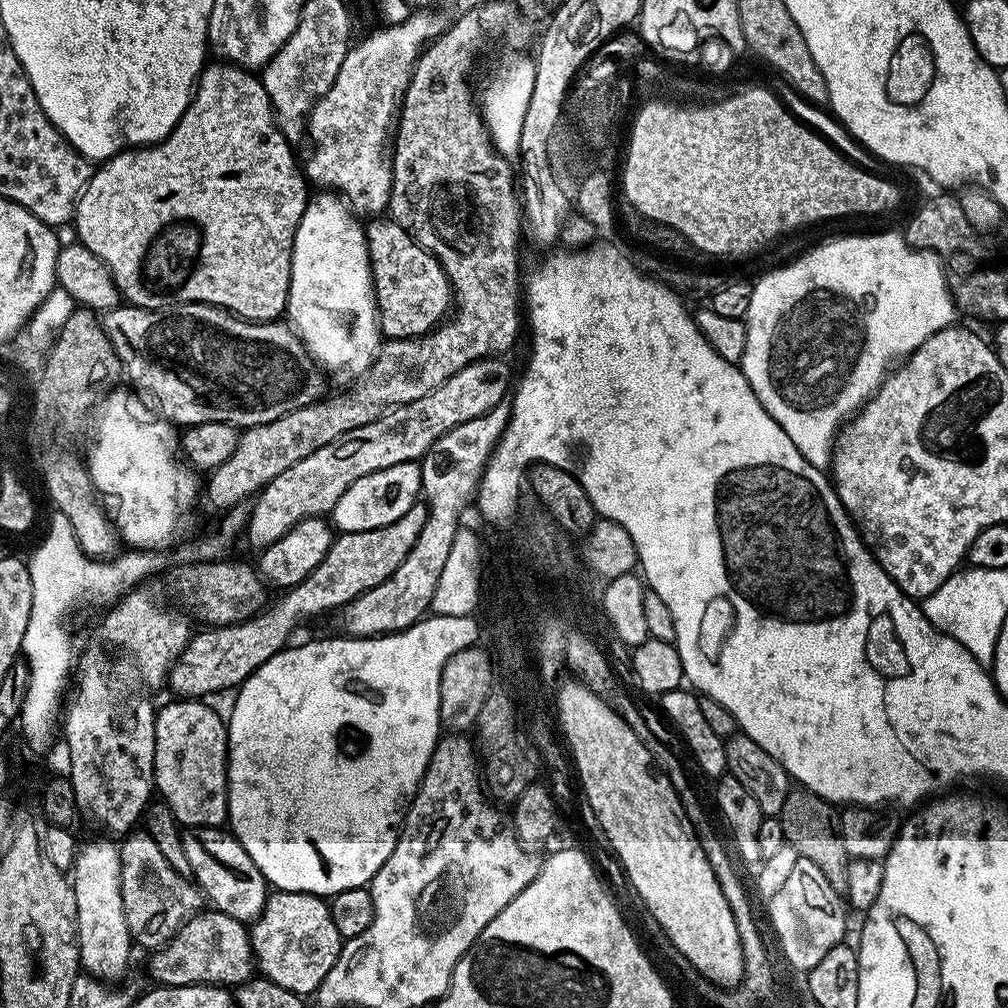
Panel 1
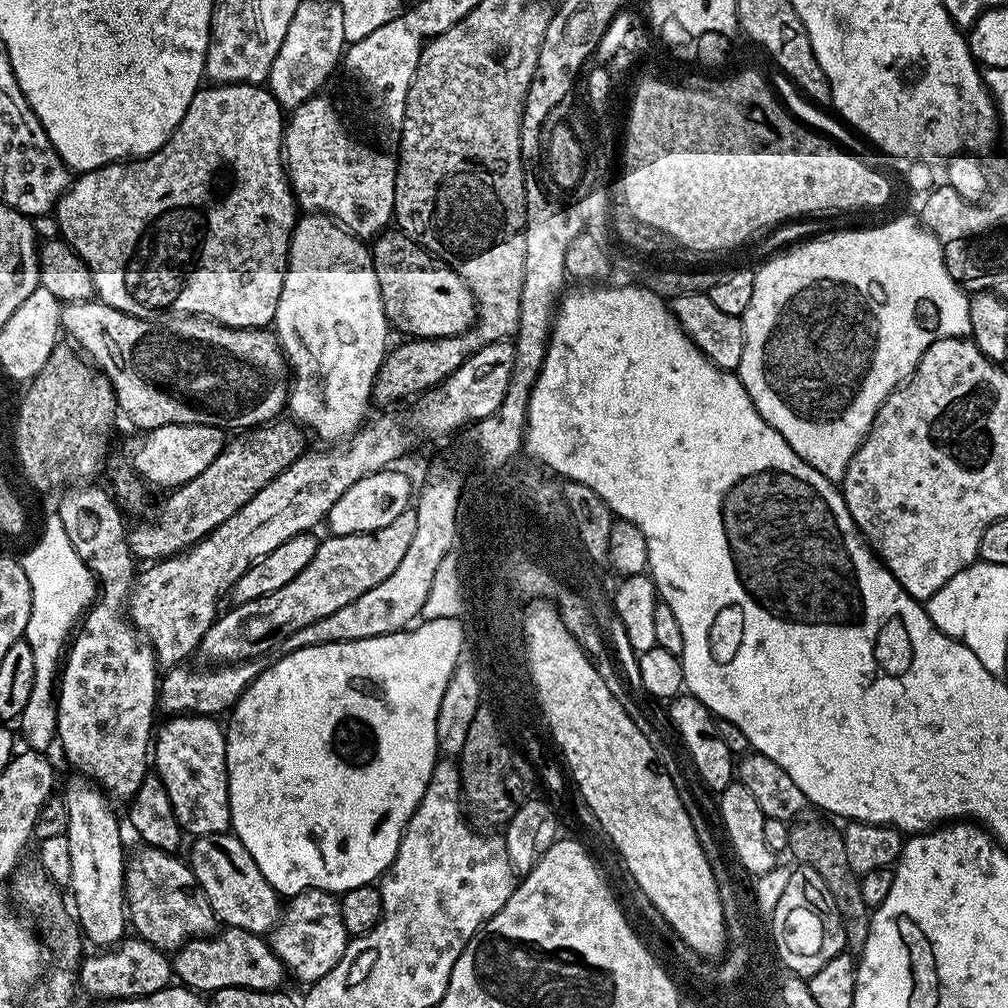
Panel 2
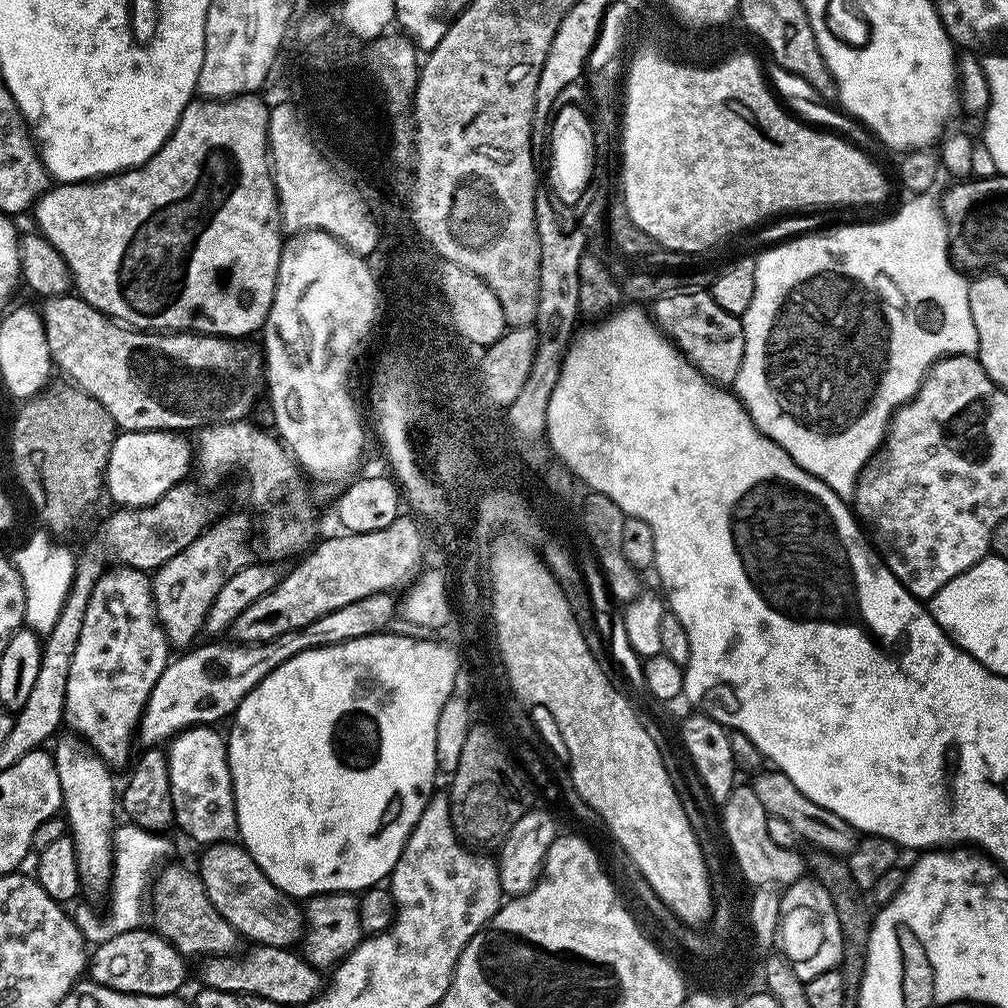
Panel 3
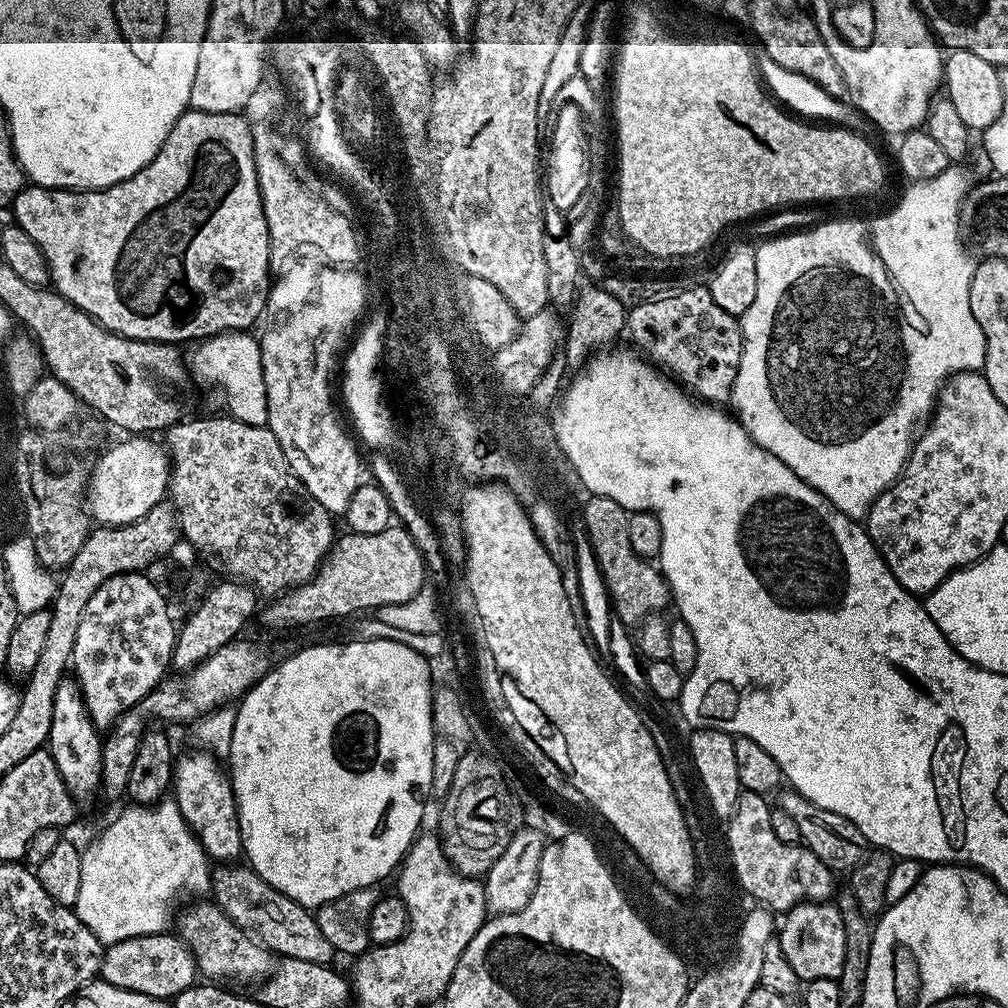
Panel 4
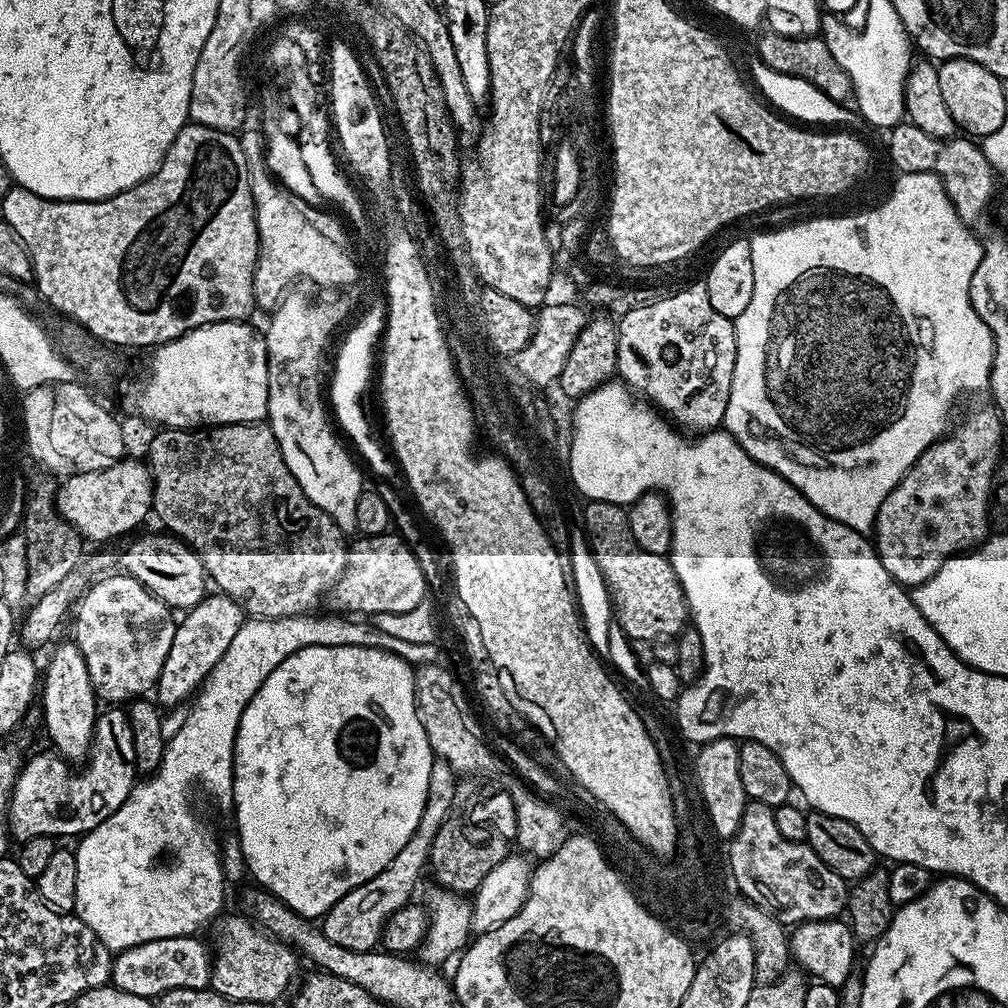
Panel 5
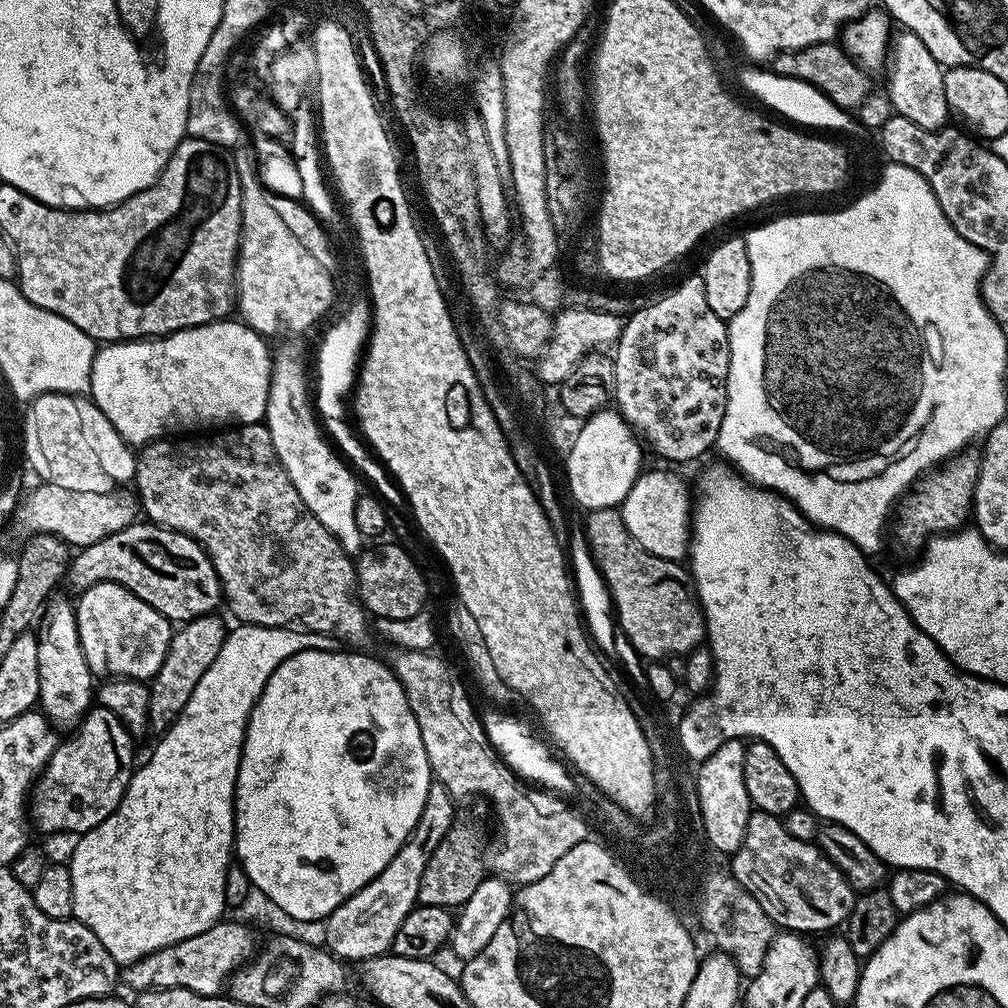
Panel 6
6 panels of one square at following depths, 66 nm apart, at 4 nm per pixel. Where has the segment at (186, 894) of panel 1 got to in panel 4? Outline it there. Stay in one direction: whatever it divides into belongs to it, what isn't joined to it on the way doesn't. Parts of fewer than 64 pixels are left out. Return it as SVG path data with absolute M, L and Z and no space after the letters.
M204 898L189 904L192 905L180 916L178 935L184 941L184 945L192 949L197 969L203 975L204 972L208 975L205 977L220 982L223 981L220 980L223 976L236 976L240 972L242 979L260 982L271 976L272 969L278 963L271 949L236 925L211 899Z

